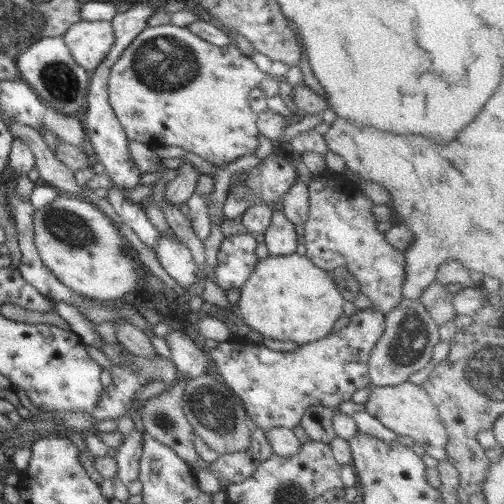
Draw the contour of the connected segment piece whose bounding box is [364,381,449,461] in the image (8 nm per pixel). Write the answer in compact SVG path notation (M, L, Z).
M410 381L396 386L371 385L370 397L364 405L369 414L377 418L392 432L400 436L410 436L432 458L436 458L438 461L447 460L446 448L449 437L447 428L440 418L436 405L421 385L410 383Z

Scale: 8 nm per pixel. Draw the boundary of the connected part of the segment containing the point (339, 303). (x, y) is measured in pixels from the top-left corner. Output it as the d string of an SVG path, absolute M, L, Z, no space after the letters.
M268 255L260 259L240 288L237 302L244 322L264 337L292 340L298 345L320 340L329 334L343 315L343 296L329 271L318 268L306 255Z

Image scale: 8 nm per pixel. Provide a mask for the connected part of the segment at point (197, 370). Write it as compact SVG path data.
M175 330L163 337L166 344L170 347L170 358L174 367L176 367L176 381L187 376L188 378L196 378L200 375L209 373L208 358L204 356L204 351L182 331Z

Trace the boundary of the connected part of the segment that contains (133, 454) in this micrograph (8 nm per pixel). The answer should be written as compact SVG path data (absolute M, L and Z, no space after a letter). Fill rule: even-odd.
M134 429L124 436L114 456L117 462L117 476L126 486L139 478L139 460L143 451L143 433Z

